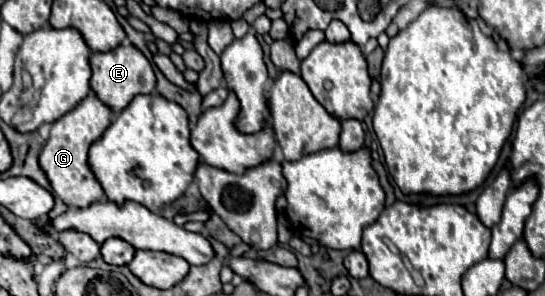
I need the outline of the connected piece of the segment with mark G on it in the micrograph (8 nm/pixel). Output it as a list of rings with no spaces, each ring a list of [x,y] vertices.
[[[88,94],[74,110],[64,114],[60,120],[56,120],[50,128],[50,136],[46,140],[46,146],[42,148],[38,160],[40,168],[48,176],[48,182],[52,190],[60,196],[60,200],[66,206],[76,206],[76,208],[86,208],[88,204],[94,204],[96,200],[104,198],[102,186],[94,178],[90,166],[88,166],[88,148],[92,142],[96,142],[104,130],[110,126],[112,110],[104,106],[96,94]]]

